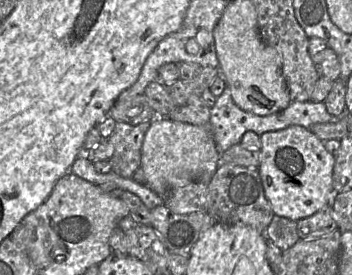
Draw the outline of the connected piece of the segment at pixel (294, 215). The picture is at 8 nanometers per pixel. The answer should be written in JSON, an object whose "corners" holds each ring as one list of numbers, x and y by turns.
{"corners":[[300,125,269,131,260,135,259,173,265,196,275,215,298,221,330,204,334,195,335,157,310,129]]}

